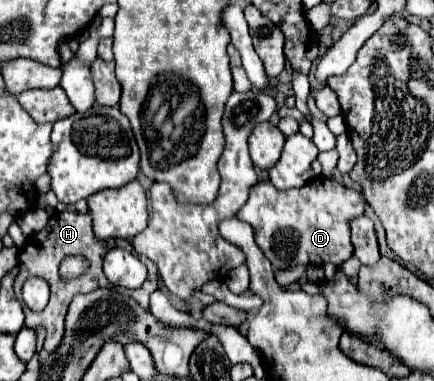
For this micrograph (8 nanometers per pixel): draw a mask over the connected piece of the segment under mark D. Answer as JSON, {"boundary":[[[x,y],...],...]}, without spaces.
{"boundary":[[[316,177],[300,189],[278,191],[272,183],[258,183],[250,189],[250,199],[238,211],[238,219],[254,229],[254,239],[274,269],[292,265],[342,265],[352,257],[350,223],[366,211],[366,199],[360,191],[344,187],[330,177]]]}

